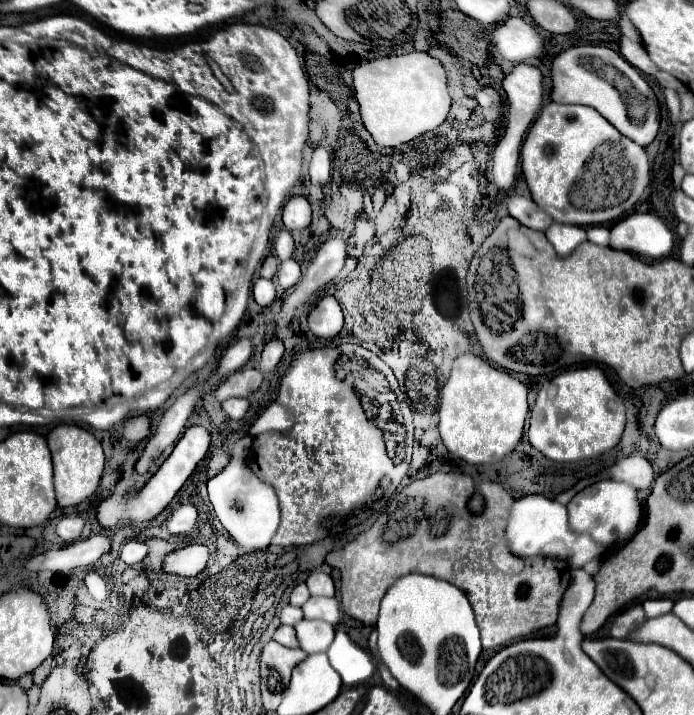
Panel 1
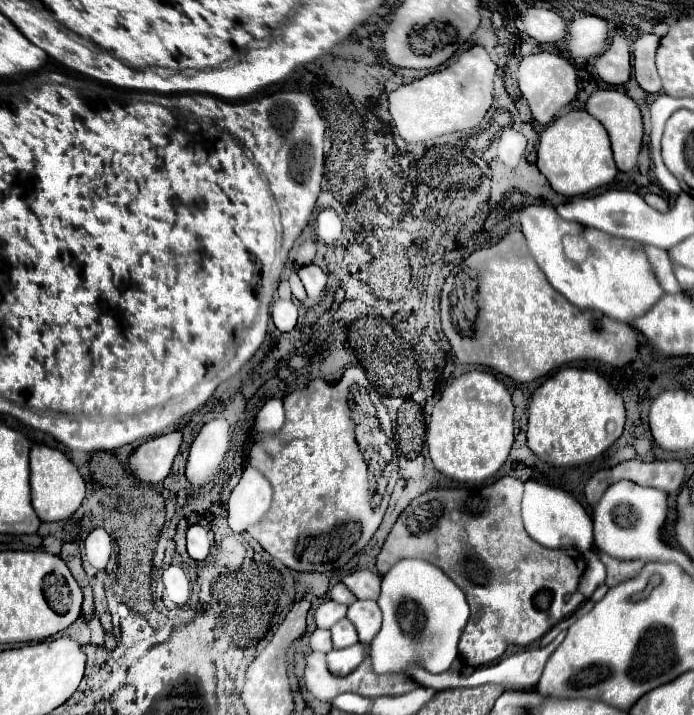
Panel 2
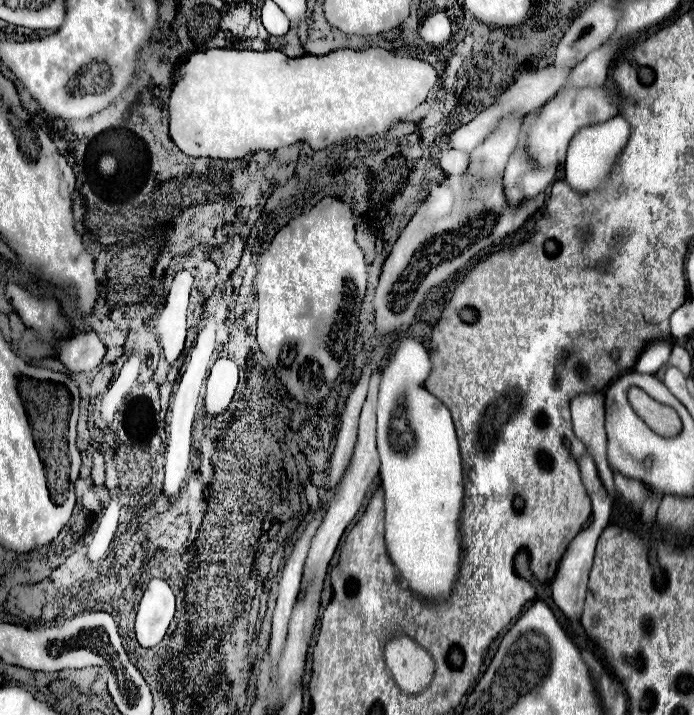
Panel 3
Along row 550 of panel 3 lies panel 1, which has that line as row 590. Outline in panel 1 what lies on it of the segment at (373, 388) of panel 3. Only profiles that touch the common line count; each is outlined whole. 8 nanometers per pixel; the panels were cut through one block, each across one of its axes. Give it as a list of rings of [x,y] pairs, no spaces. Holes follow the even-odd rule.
[[[312,572],[306,580],[306,586],[312,596],[334,596],[334,582],[332,582],[330,574]]]

